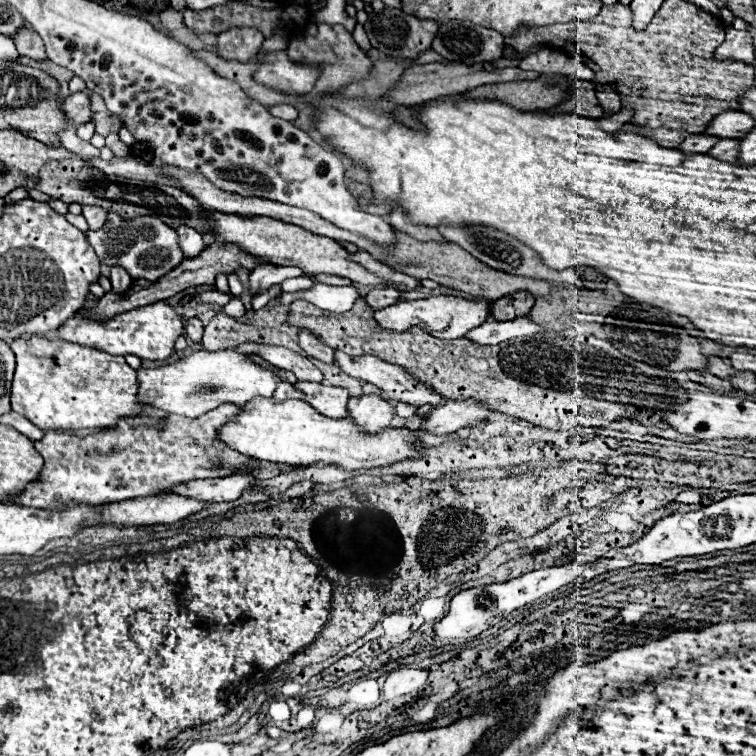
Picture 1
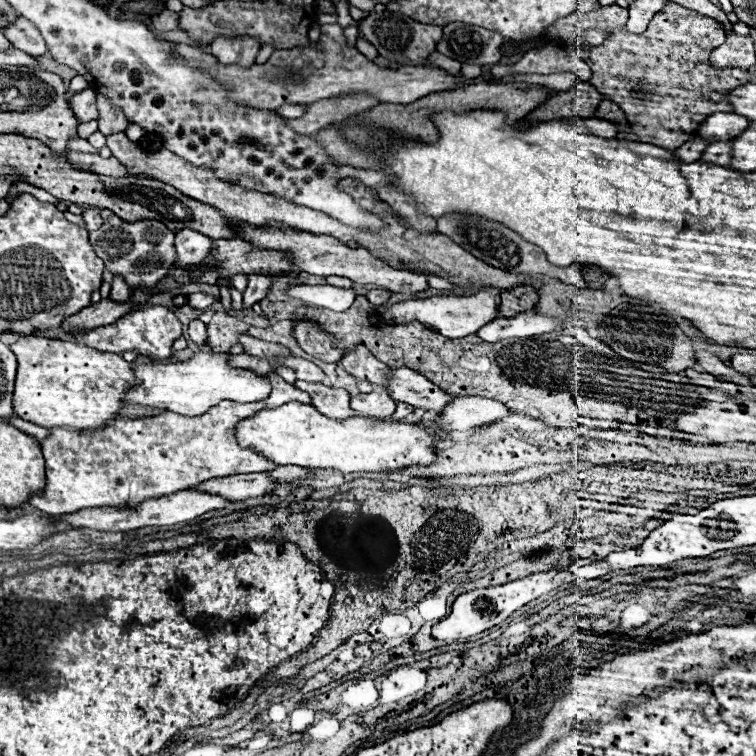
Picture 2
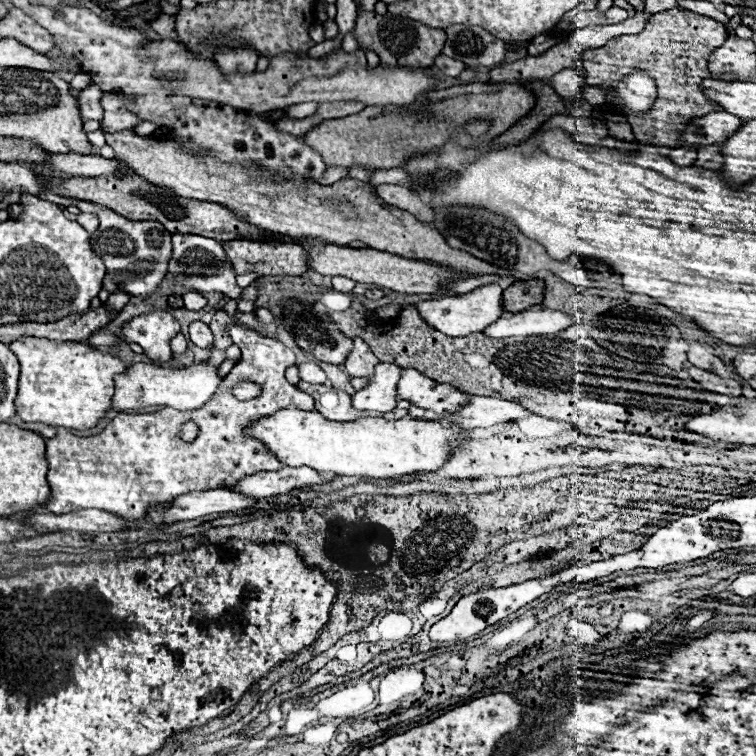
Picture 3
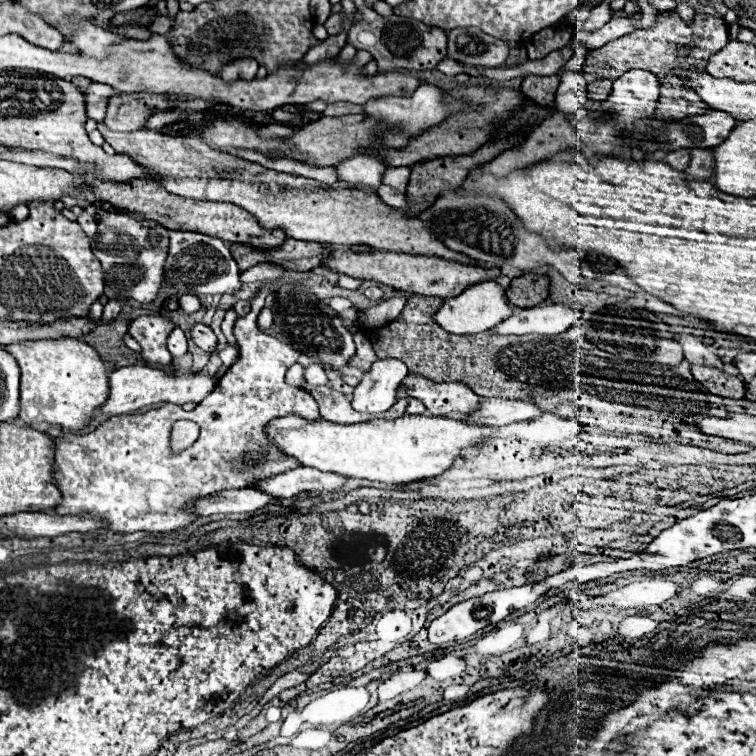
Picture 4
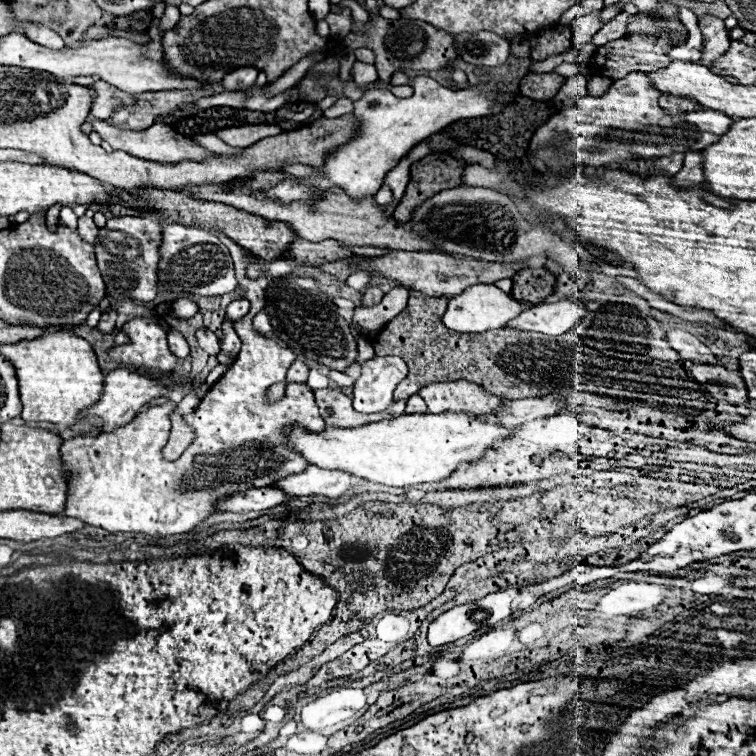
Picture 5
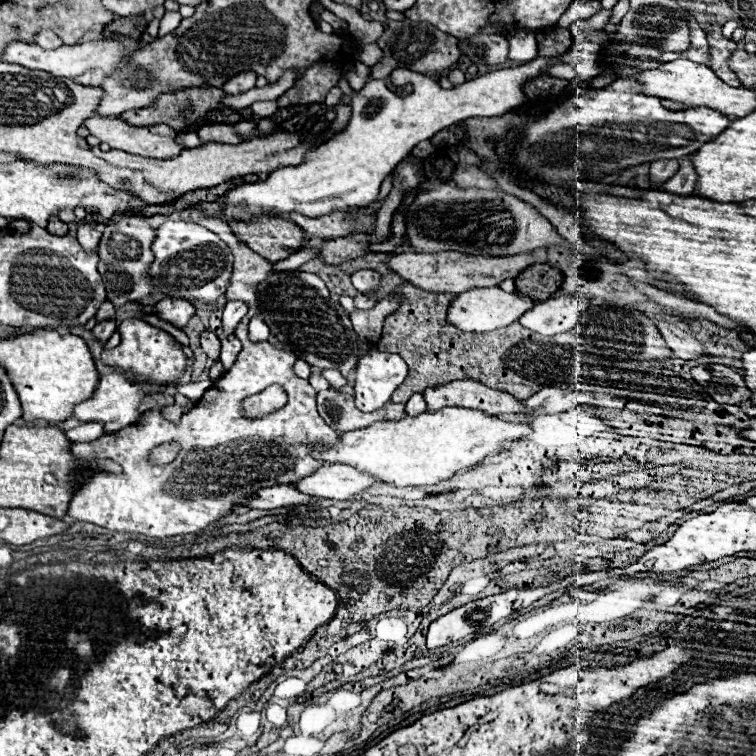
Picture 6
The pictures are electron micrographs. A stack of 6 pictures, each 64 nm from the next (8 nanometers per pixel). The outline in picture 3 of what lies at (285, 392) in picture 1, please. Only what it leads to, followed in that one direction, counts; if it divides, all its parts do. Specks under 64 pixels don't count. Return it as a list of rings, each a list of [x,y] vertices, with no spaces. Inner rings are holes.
[[[240,324],[232,326],[228,334],[234,344],[240,346],[242,356],[222,380],[216,396],[196,412],[174,408],[162,408],[152,414],[120,412],[100,434],[94,436],[74,436],[72,432],[58,428],[58,434],[46,440],[46,458],[50,464],[48,482],[52,488],[52,498],[46,504],[48,512],[68,514],[96,508],[124,518],[130,524],[126,530],[158,528],[166,524],[150,524],[148,510],[154,506],[170,504],[186,492],[234,486],[246,476],[276,472],[282,468],[284,464],[266,448],[266,444],[246,436],[244,430],[260,418],[288,406],[316,410],[314,400],[284,378],[284,370],[296,364],[296,356],[290,348]],[[240,382],[258,384],[262,388],[260,396],[244,402],[232,396],[232,386]],[[186,420],[194,420],[200,428],[192,444],[182,444],[178,440],[178,428]]]

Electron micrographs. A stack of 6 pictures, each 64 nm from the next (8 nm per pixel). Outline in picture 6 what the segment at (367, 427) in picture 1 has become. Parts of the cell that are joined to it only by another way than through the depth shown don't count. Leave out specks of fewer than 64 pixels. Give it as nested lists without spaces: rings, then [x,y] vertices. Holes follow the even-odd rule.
[[[372,348],[360,356],[356,366],[354,398],[362,412],[374,412],[390,402],[392,392],[404,382],[408,374],[406,362],[398,354],[378,352]]]

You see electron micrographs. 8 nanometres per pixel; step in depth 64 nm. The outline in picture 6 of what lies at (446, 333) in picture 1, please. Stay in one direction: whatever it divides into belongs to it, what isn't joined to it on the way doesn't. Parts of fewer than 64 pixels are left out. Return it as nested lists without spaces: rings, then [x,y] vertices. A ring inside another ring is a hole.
[[[498,286],[474,288],[474,290],[466,290],[456,296],[456,300],[452,302],[448,310],[448,322],[464,332],[492,332],[496,328],[504,328],[512,324],[524,312],[534,308],[534,304],[536,302],[530,300],[528,296],[518,296],[518,292],[504,292]]]

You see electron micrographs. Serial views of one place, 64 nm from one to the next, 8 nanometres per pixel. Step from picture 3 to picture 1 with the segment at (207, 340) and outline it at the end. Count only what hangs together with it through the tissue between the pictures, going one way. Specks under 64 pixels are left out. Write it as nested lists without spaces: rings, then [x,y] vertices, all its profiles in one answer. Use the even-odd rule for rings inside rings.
[[[198,318],[188,320],[188,324],[186,324],[186,334],[188,334],[190,340],[200,342],[200,340],[202,340],[202,332],[204,332],[204,324],[202,324]]]

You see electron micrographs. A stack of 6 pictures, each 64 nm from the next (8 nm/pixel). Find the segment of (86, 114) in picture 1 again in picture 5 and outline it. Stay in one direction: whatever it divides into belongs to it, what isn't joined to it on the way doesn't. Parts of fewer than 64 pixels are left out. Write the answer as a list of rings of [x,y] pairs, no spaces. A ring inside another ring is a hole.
[[[98,80],[94,84],[94,90],[96,90],[96,96],[92,104],[92,116],[96,116],[98,120],[108,120],[116,108],[130,106],[136,102],[134,94],[122,92],[104,80]]]

